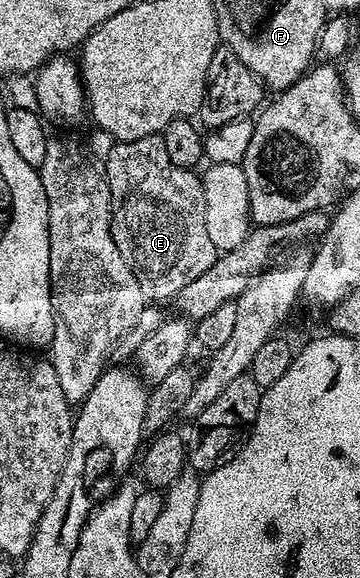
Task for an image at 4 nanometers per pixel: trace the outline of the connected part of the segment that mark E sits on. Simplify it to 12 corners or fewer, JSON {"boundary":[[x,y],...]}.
{"boundary":[[161,134],[104,154],[112,240],[143,299],[173,299],[220,251],[202,179]]}

